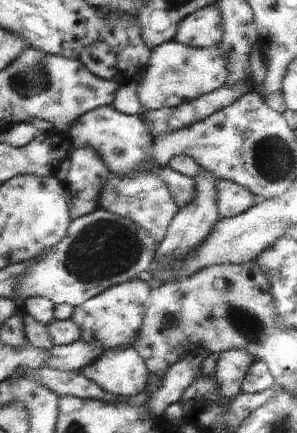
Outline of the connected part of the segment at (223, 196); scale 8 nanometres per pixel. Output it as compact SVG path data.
M219 178L214 183L216 189L216 206L220 219L239 215L253 206L258 197L246 187Z

